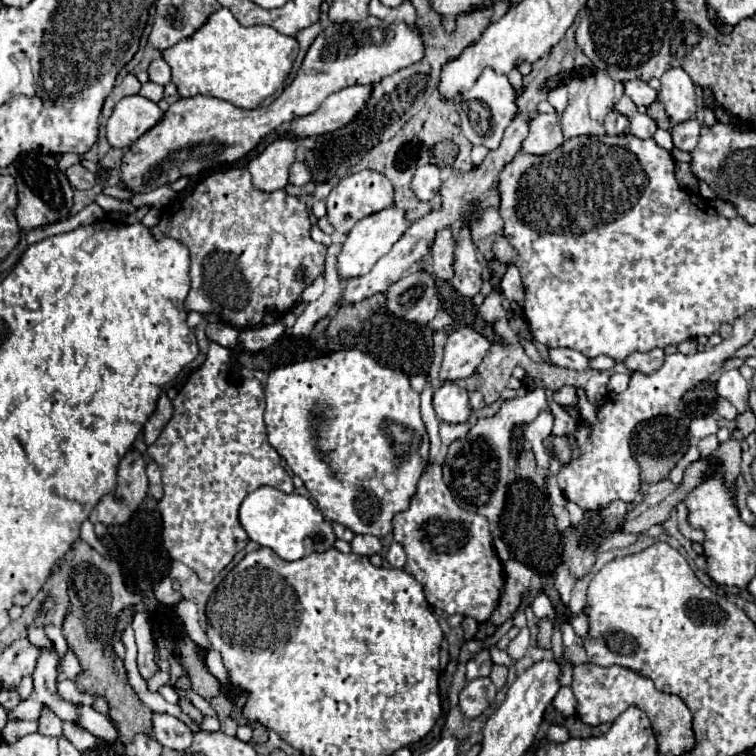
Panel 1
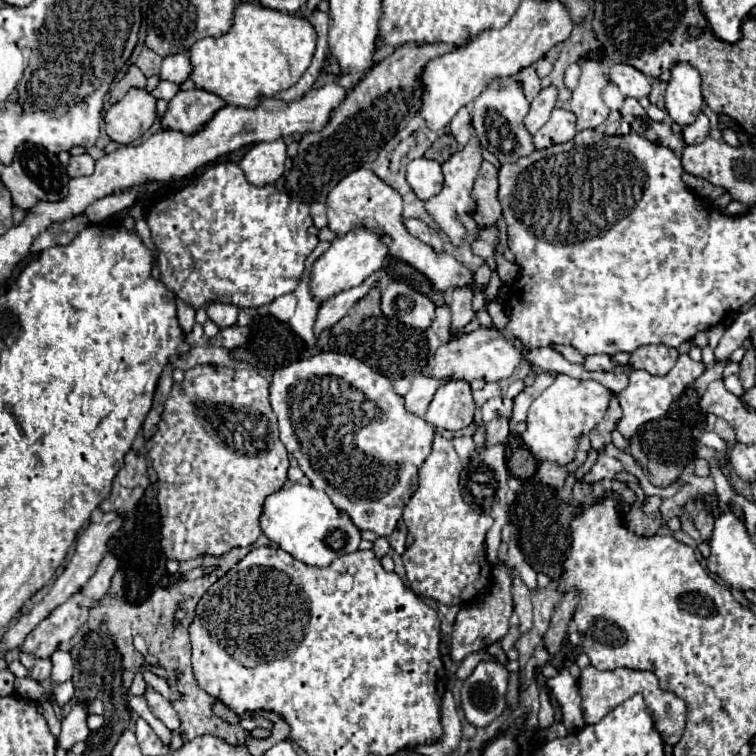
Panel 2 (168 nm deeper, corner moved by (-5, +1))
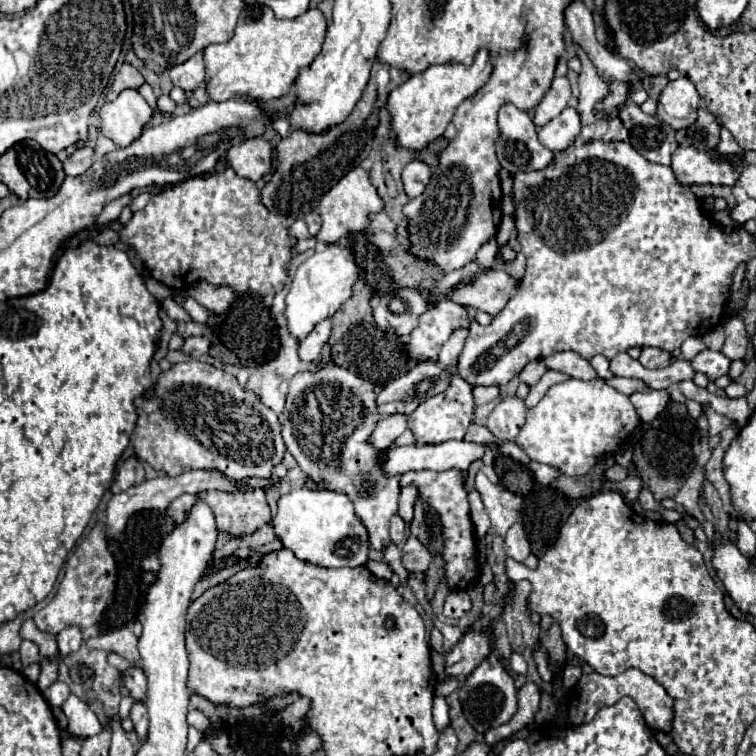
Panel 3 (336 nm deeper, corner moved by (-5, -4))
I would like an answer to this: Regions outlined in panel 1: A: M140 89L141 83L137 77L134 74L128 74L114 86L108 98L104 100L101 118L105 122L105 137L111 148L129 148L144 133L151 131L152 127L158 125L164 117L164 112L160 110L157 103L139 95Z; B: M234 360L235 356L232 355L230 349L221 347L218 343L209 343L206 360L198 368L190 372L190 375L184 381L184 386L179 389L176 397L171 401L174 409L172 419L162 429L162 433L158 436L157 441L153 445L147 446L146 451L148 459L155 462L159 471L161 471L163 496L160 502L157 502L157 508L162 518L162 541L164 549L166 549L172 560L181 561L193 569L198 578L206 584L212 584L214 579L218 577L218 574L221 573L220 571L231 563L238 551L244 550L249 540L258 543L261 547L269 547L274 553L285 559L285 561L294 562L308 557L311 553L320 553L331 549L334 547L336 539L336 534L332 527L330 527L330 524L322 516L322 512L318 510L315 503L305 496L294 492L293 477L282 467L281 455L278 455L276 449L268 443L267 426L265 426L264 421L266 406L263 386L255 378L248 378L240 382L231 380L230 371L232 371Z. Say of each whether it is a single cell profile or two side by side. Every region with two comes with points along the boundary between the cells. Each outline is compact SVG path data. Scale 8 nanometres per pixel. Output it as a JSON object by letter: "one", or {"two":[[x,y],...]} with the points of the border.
{"A":{"two":[[138,94],[124,96],[113,107],[109,117],[104,121]]},"B":{"two":[[293,492],[286,493],[262,485],[241,501],[238,519],[249,539]]}}

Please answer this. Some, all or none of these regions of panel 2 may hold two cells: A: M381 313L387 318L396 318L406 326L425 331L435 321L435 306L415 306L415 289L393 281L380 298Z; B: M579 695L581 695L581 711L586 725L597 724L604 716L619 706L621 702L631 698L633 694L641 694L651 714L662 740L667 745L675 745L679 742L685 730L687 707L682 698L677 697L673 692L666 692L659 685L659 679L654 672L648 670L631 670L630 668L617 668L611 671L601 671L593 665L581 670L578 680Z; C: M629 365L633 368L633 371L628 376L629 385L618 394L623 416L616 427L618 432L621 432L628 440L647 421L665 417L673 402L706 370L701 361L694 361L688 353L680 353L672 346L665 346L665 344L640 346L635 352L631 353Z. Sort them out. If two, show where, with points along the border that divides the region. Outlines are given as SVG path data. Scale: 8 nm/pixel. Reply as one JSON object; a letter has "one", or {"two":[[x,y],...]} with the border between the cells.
{"A":"one","B":"one","C":{"two":[[680,353],[672,367],[662,375],[653,375],[645,369],[633,369]]}}

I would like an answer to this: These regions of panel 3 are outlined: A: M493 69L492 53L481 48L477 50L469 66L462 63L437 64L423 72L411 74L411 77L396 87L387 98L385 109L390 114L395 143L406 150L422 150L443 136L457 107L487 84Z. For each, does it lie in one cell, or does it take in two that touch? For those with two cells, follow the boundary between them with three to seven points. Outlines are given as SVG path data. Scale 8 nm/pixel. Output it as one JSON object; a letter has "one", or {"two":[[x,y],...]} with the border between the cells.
{"A":"one"}

